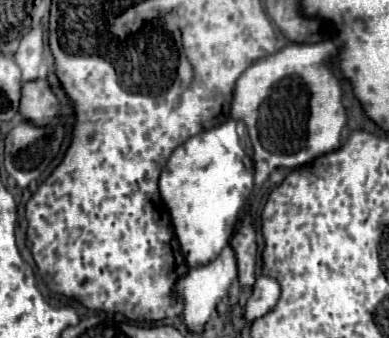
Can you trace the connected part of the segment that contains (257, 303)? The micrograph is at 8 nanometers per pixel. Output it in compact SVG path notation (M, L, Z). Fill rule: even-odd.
M259 275L255 281L255 295L251 293L245 307L245 319L253 321L265 317L279 303L279 297L281 297L279 281L267 275Z

